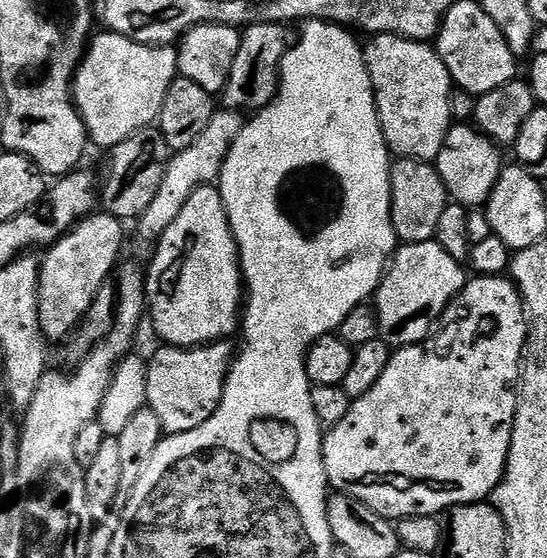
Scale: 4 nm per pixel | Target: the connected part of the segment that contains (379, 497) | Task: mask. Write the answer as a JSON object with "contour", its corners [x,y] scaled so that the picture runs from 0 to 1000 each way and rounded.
{"contour":[[[857,496],[850,504],[848,514],[843,516],[841,527],[819,545],[803,590],[784,599],[782,608],[764,615],[762,620],[740,620],[726,625],[718,633],[713,652],[706,652],[706,667],[698,667],[691,688],[684,688],[684,695],[676,695],[676,703],[669,703],[669,710],[649,715],[640,738],[633,738],[633,747],[592,778],[592,837],[601,873],[609,880],[638,885],[662,896],[684,918],[691,918],[711,932],[779,925],[781,921],[804,925],[830,907],[883,900],[894,889],[905,887],[907,869],[921,858],[921,841],[929,830],[932,789],[943,744],[947,686],[954,677],[954,651],[965,616],[967,590],[969,572],[962,561],[958,538],[951,530],[951,518],[934,496]]]}

